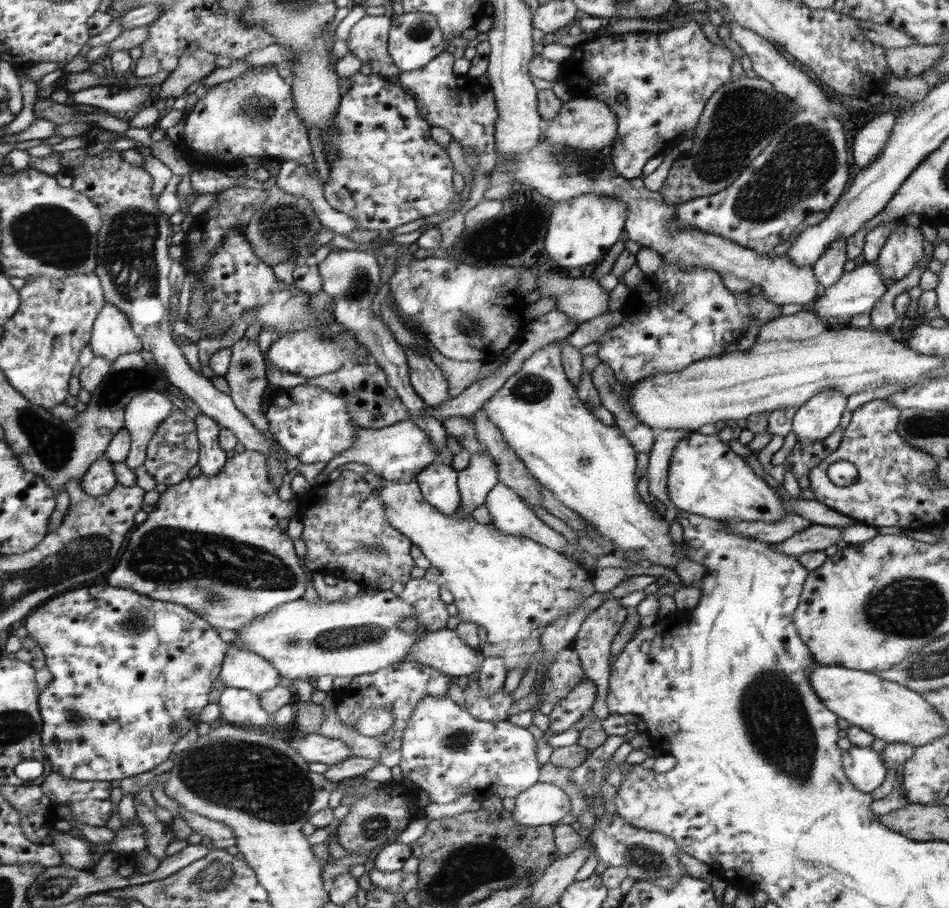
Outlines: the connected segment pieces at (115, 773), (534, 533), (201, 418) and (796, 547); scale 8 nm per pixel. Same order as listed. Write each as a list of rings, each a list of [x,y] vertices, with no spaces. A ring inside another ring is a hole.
[[[92,585],[80,590],[66,592],[61,596],[48,600],[44,605],[31,613],[24,622],[27,632],[42,647],[45,656],[45,666],[52,673],[51,682],[41,694],[41,713],[44,730],[41,740],[44,742],[45,755],[49,757],[51,769],[69,779],[81,781],[108,781],[116,783],[123,778],[148,772],[162,762],[166,762],[172,754],[174,744],[184,738],[194,726],[200,724],[200,710],[208,706],[208,694],[212,690],[214,680],[221,674],[222,660],[226,659],[229,643],[218,635],[216,628],[205,618],[198,616],[184,605],[169,601],[154,600],[142,596],[126,588],[115,586]]]
[[[498,481],[485,500],[492,525],[500,532],[530,538],[559,553],[568,550],[568,542],[560,532],[552,530],[513,490]]]
[[[202,413],[193,421],[199,442],[198,466],[206,476],[214,476],[222,470],[228,458],[220,445],[221,425]]]
[[[814,523],[784,542],[774,543],[774,546],[770,543],[770,547],[774,551],[797,558],[808,552],[826,551],[827,548],[837,545],[842,540],[844,537],[838,528]]]

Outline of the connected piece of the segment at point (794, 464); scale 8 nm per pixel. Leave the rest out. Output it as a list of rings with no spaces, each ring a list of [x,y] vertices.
[[[842,427],[834,429],[828,436],[817,441],[797,441],[794,448],[784,461],[784,467],[792,471],[798,480],[807,475],[812,468],[818,466],[827,456],[830,456],[839,446],[843,437]]]

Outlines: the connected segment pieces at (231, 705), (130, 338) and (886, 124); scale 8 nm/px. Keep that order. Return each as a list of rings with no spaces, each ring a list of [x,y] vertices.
[[[224,687],[218,706],[223,722],[238,726],[264,727],[273,723],[273,718],[261,704],[257,693],[241,688]]]
[[[106,302],[94,323],[90,348],[95,356],[114,363],[122,355],[141,352],[143,344],[141,338],[133,332],[129,317]]]
[[[889,109],[889,112],[876,116],[858,130],[852,145],[852,158],[856,168],[864,168],[874,162],[892,135],[896,118],[897,112]]]

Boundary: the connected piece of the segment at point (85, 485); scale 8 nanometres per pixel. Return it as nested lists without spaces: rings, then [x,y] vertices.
[[[108,458],[98,459],[82,476],[79,483],[82,490],[92,497],[109,494],[118,483],[112,461]]]

